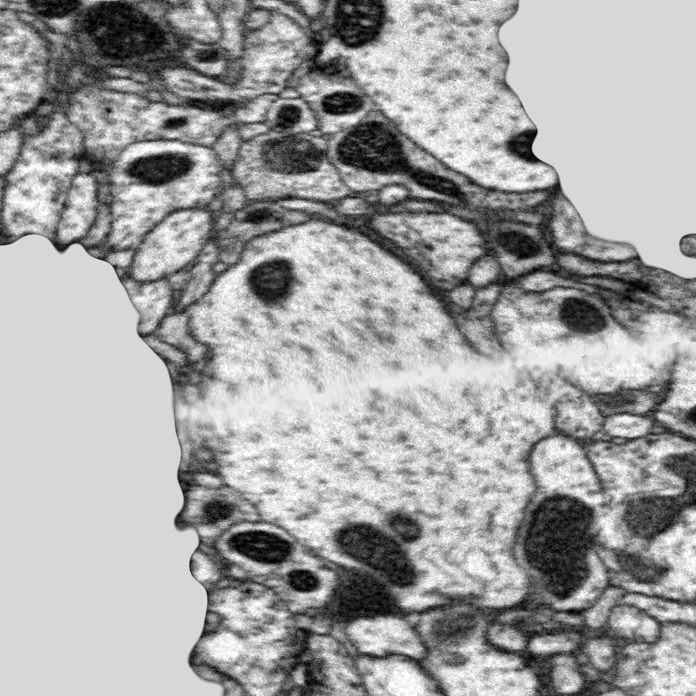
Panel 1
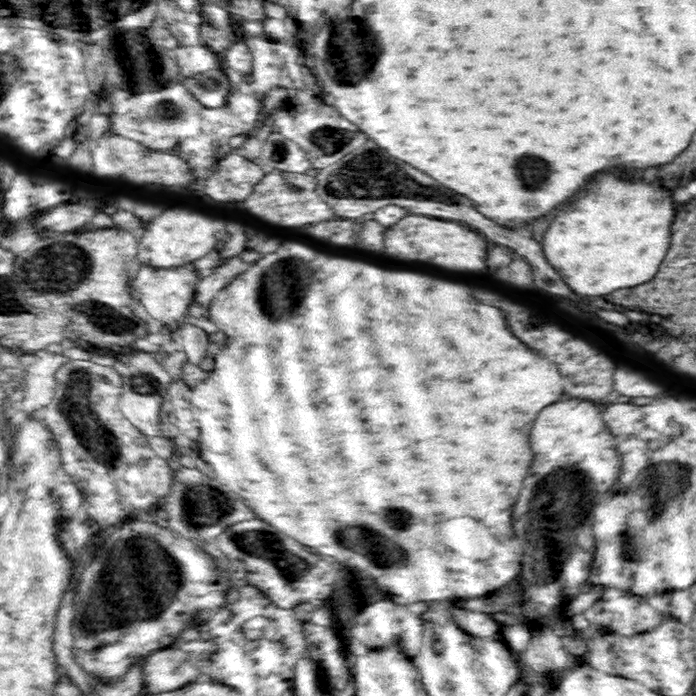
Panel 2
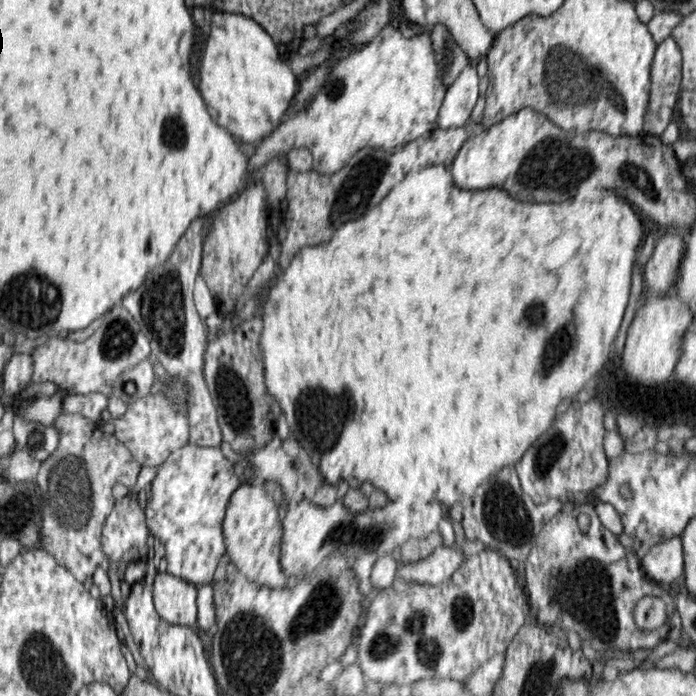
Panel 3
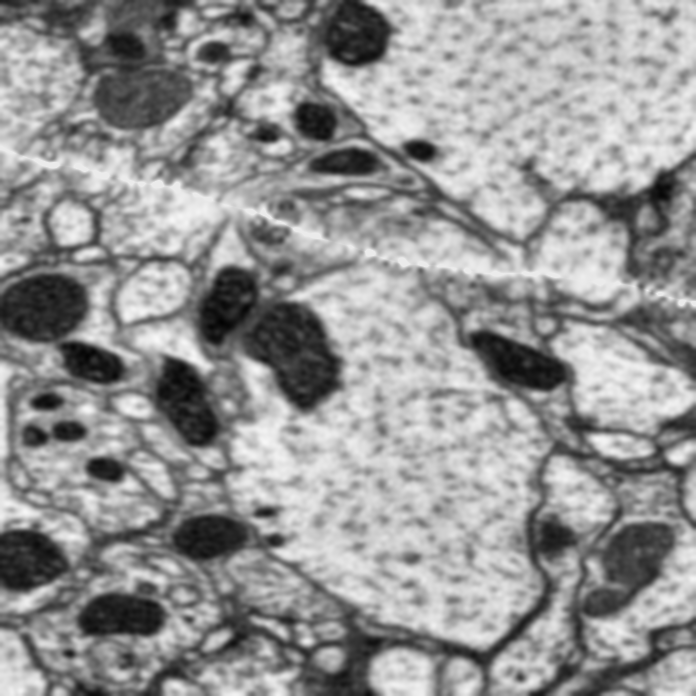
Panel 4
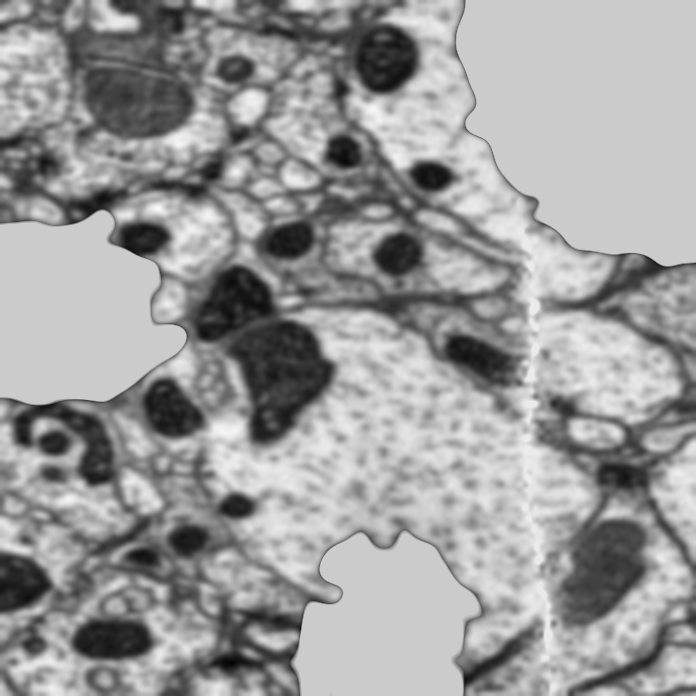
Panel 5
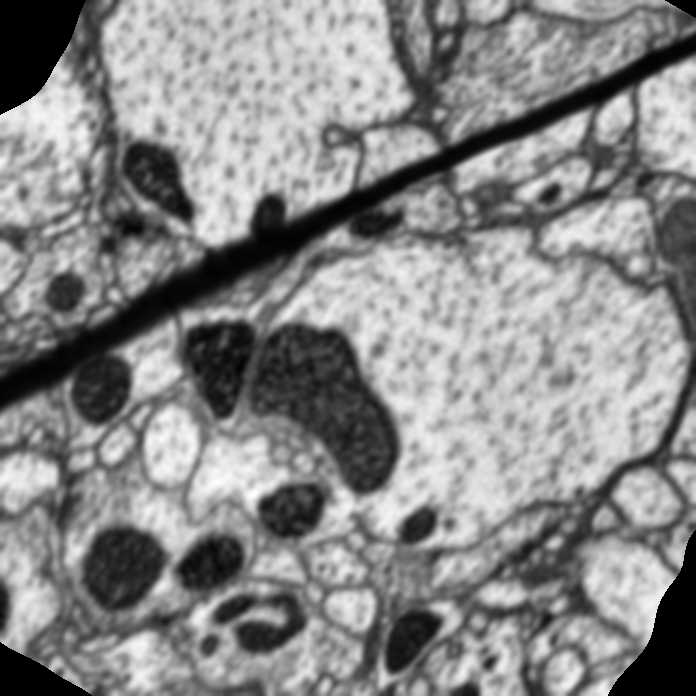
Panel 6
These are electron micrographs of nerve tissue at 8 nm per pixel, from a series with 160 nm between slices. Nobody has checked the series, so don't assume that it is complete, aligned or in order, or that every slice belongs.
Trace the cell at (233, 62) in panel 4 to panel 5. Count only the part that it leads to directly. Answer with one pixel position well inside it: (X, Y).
(248, 107)

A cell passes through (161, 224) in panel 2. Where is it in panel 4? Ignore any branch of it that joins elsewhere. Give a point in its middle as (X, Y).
(155, 289)

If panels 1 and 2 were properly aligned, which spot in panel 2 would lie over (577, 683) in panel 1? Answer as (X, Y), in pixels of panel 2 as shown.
(561, 661)

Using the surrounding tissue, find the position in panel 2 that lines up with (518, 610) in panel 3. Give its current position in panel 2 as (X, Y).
(104, 514)

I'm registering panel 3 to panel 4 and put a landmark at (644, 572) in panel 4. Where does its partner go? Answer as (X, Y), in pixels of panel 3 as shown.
(602, 75)

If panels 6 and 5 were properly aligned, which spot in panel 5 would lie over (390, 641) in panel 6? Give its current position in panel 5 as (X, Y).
(131, 554)

